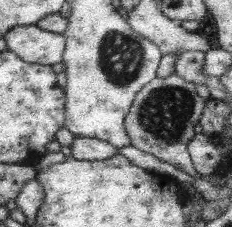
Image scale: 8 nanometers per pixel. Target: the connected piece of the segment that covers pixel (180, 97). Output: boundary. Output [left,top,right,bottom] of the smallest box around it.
[125,73,214,178]

